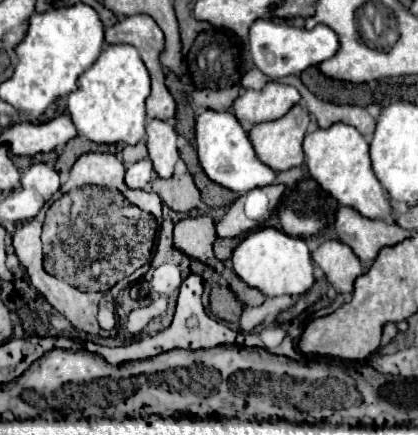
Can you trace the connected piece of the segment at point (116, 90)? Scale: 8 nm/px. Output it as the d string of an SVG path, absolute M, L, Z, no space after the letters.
M107 44L97 58L97 62L85 70L77 80L77 90L69 94L67 108L71 114L71 120L77 128L77 132L93 142L99 144L137 144L145 138L145 100L151 92L149 84L149 72L137 52L131 44Z

